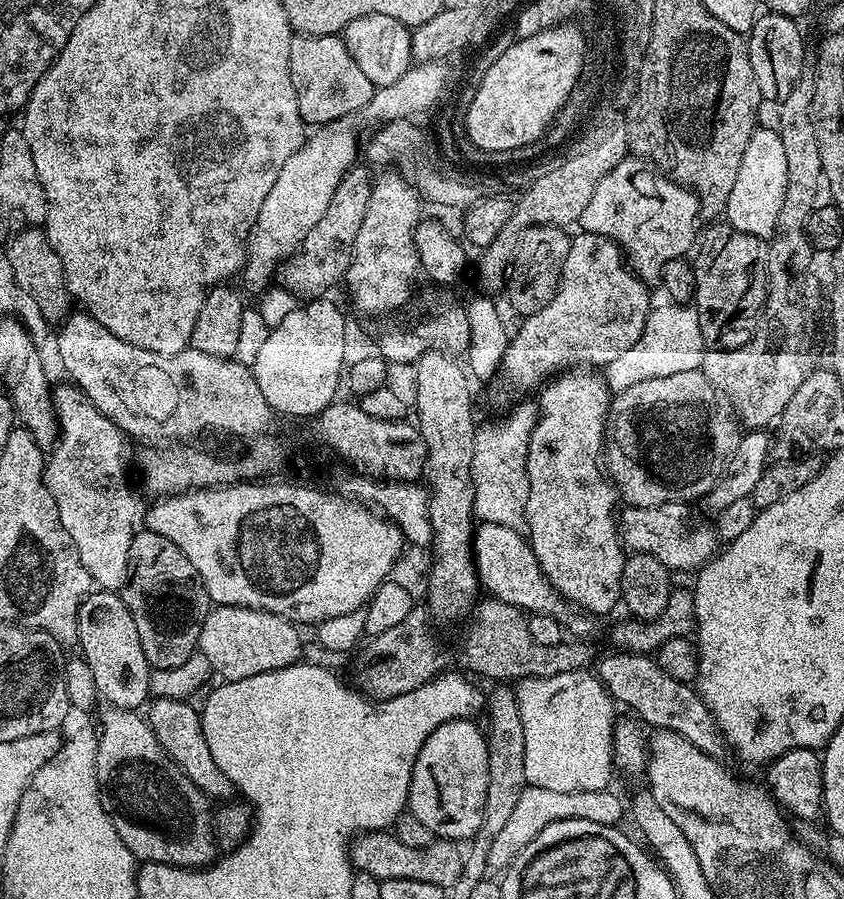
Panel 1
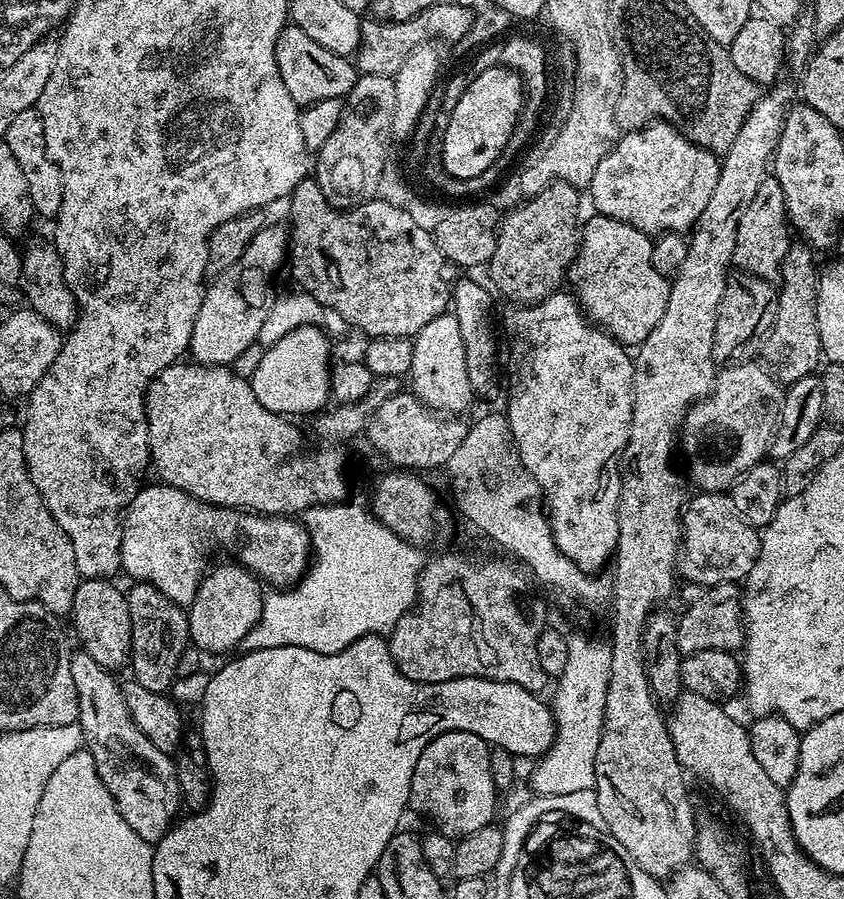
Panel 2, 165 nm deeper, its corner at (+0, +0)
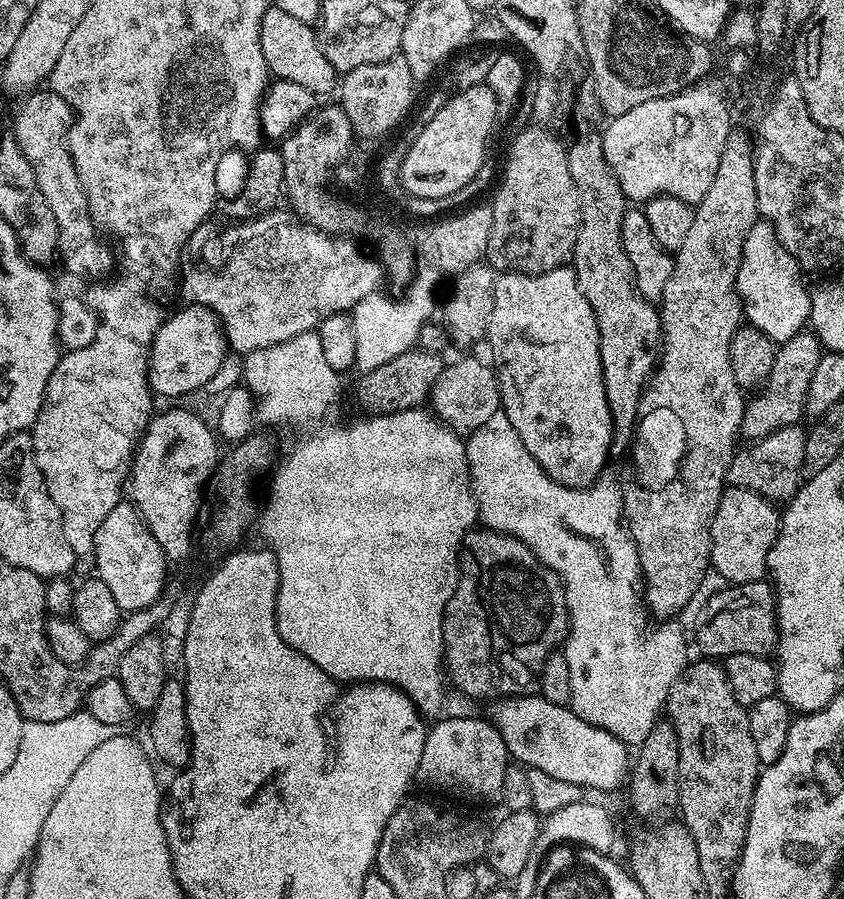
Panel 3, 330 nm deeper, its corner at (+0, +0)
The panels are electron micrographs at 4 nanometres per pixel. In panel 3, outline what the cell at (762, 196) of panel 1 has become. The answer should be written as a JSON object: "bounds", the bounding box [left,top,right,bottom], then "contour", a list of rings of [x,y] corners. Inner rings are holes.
{"bounds":[736,218,811,346],"contour":[[[760,218],[754,226],[750,226],[750,234],[746,234],[746,242],[742,242],[742,262],[738,266],[736,293],[742,301],[742,316],[751,327],[757,328],[763,336],[770,338],[779,346],[794,338],[809,323],[811,314],[811,295],[809,289],[804,289],[802,269],[790,250],[778,242],[778,234],[774,234],[774,226]]]}

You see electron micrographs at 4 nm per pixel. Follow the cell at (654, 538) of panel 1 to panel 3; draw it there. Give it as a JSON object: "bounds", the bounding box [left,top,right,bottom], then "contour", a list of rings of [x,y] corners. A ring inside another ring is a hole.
{"bounds":[712,487,781,586],"contour":[[[725,487],[712,519],[712,563],[714,572],[732,586],[765,579],[768,555],[780,535],[781,513],[773,501],[750,490]]]}

